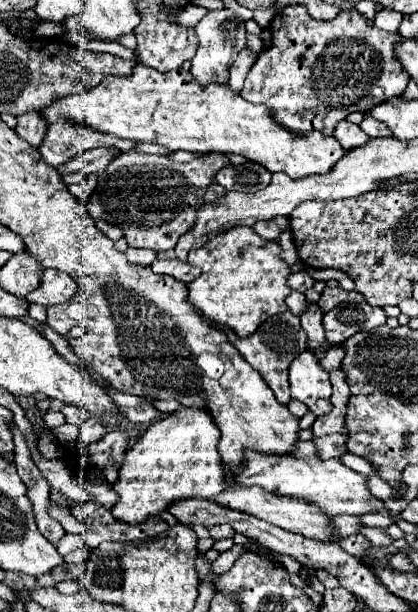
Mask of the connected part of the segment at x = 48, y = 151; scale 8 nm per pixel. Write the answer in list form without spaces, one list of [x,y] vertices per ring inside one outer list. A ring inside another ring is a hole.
[[[55,121],[49,125],[39,151],[49,165],[57,167],[95,147],[117,147],[119,151],[129,151],[135,145],[137,141],[121,141],[119,137],[97,133],[75,121]]]

